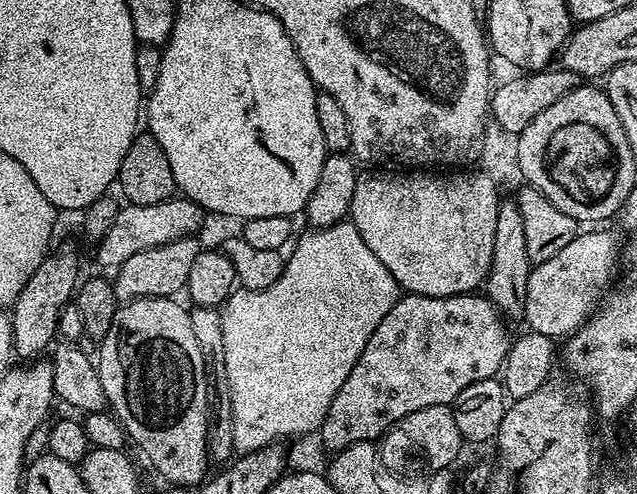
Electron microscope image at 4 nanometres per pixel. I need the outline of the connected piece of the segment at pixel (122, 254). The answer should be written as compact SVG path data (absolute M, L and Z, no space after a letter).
M173 196L160 204L143 206L125 205L118 212L118 220L106 236L99 239L96 258L104 266L115 268L121 266L134 252L142 252L146 248L158 248L162 244L170 244L179 238L190 238L199 235L200 225L206 219L205 210L196 202L183 196Z

